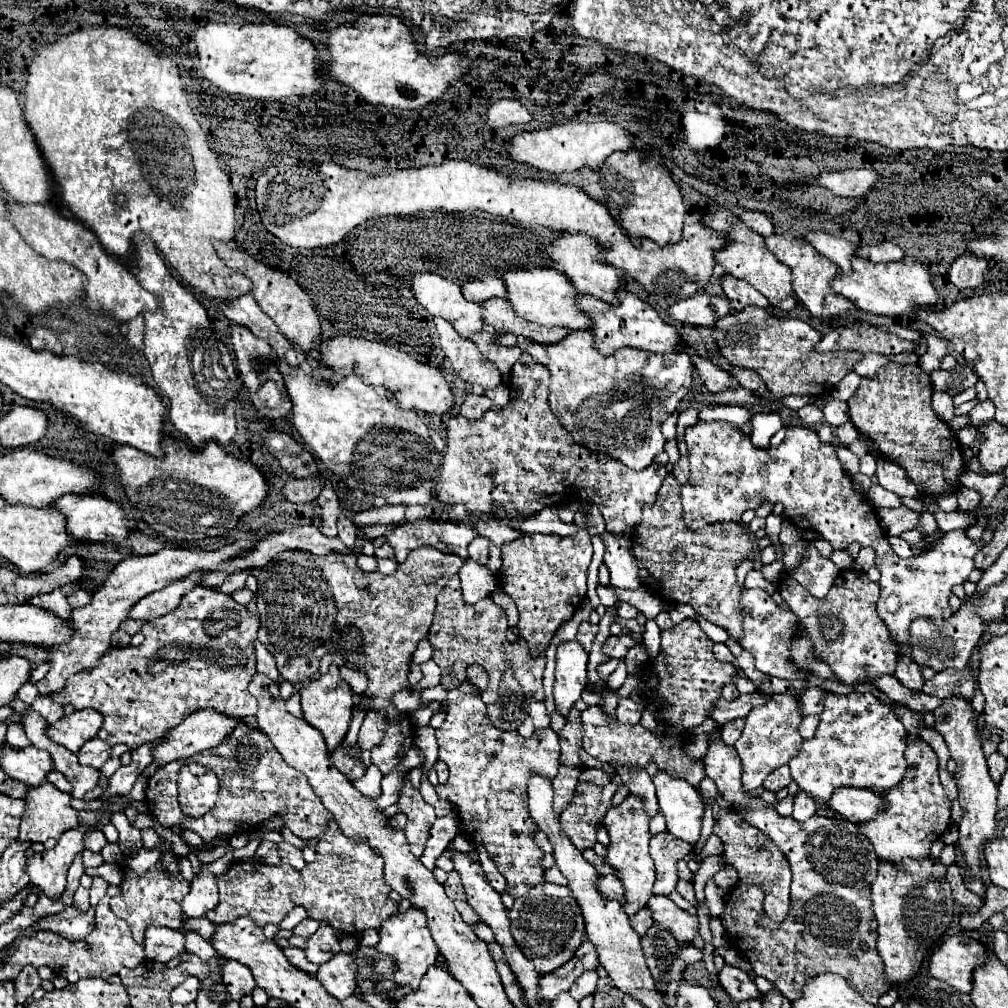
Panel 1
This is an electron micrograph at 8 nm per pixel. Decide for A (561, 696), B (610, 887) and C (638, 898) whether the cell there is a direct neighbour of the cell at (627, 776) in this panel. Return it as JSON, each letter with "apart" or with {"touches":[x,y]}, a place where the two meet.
{"A":"apart","B":"apart","C":{"touches":[642,804]}}

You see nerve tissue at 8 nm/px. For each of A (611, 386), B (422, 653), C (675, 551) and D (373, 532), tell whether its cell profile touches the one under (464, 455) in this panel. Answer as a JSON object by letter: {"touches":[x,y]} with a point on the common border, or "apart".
{"A":{"touches":[569,430]},"B":"apart","C":{"touches":[650,503]},"D":"apart"}

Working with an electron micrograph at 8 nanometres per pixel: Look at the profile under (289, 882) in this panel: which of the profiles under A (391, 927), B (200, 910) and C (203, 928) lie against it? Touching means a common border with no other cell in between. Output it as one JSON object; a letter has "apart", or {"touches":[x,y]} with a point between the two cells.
{"A":{"touches":[387,919]},"B":{"touches":[218,892]},"C":{"touches":[211,920]}}

